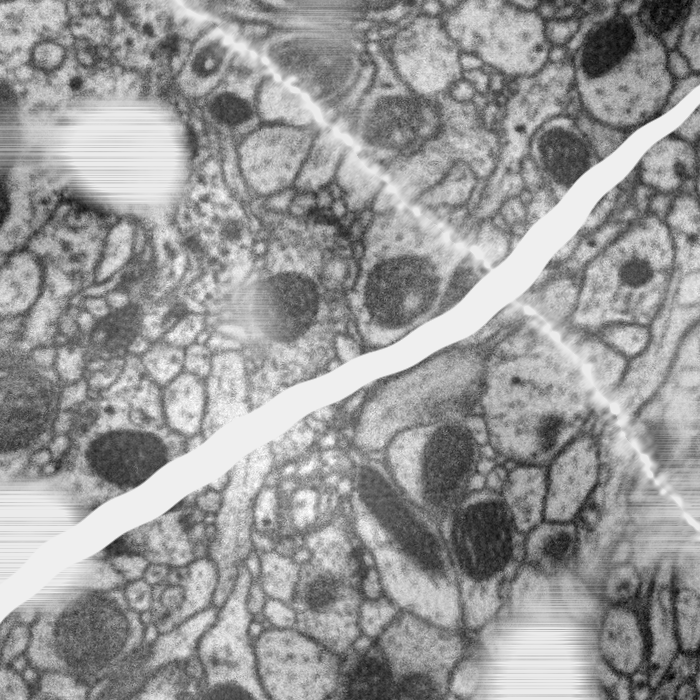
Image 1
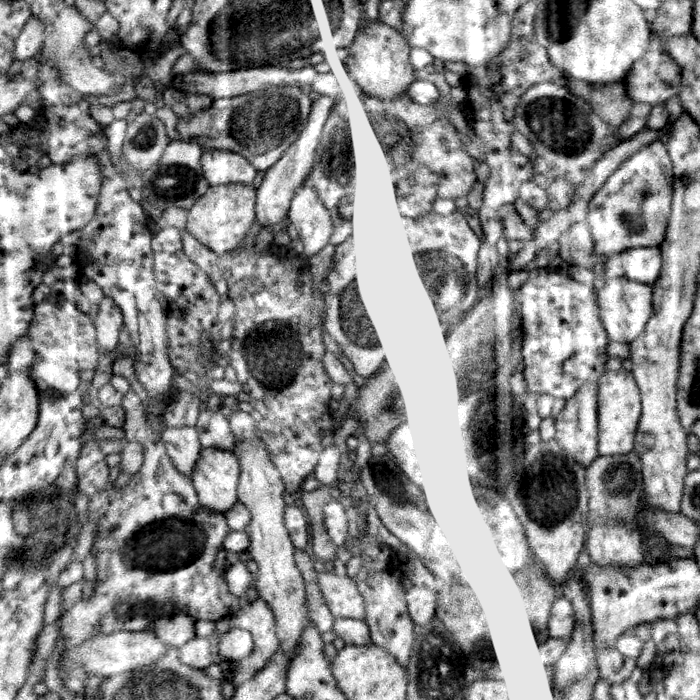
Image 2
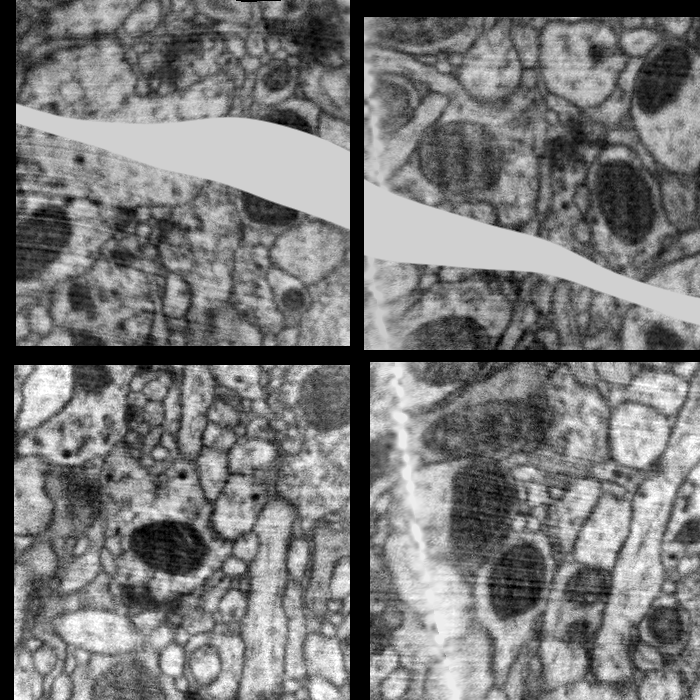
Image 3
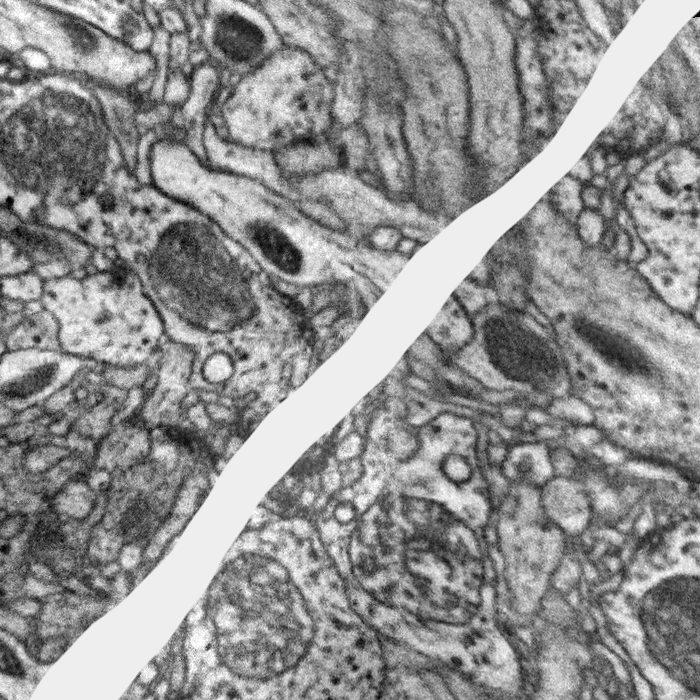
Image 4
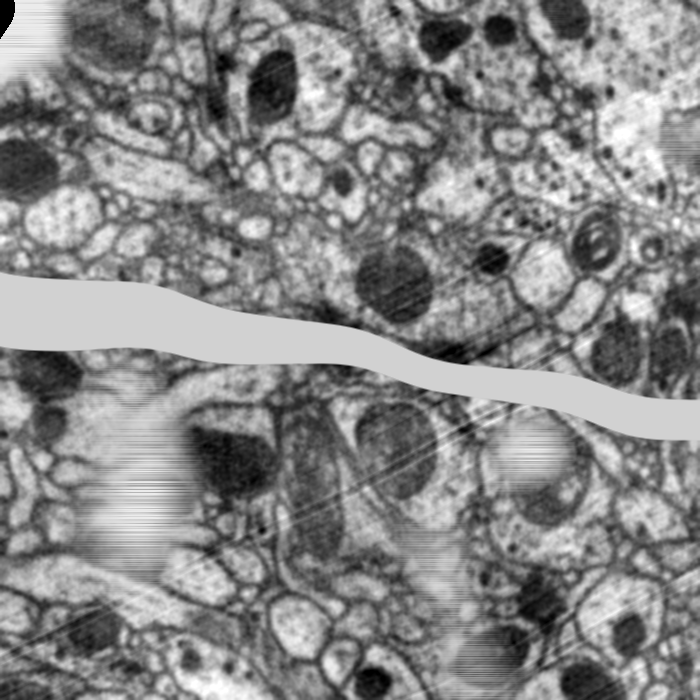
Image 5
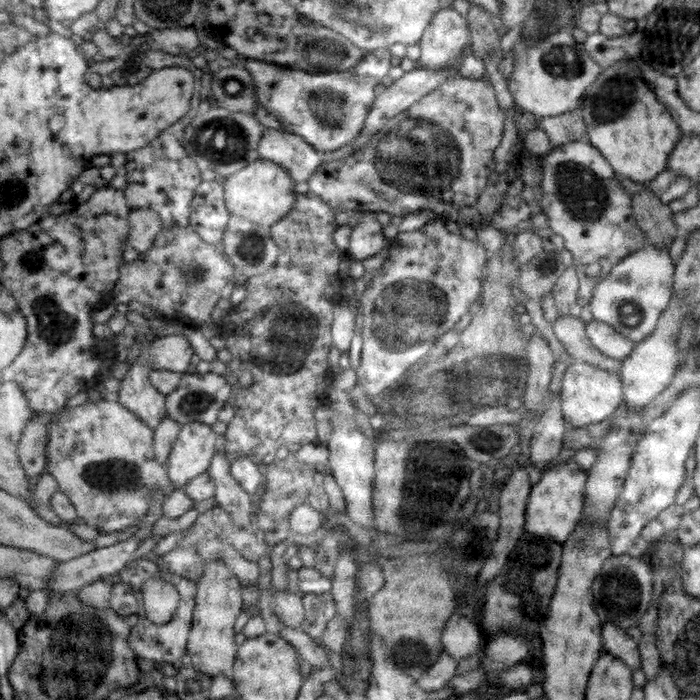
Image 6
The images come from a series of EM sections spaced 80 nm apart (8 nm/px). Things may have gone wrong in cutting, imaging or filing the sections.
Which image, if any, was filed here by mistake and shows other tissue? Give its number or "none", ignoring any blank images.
4

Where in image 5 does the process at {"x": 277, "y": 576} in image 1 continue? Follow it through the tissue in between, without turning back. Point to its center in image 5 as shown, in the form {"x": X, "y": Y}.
{"x": 134, "y": 243}

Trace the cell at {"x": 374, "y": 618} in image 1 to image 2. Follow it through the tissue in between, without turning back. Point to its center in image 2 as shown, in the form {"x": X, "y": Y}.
{"x": 423, "y": 602}

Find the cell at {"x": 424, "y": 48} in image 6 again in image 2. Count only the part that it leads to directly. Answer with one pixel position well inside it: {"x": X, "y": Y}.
{"x": 380, "y": 59}

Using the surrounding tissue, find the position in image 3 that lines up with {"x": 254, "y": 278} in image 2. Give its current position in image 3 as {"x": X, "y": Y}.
{"x": 336, "y": 308}

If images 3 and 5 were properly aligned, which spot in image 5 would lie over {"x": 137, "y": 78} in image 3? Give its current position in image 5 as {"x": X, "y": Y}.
{"x": 685, "y": 115}

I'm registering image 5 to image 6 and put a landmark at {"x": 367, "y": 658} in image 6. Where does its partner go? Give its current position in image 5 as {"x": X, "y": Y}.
{"x": 55, "y": 380}

